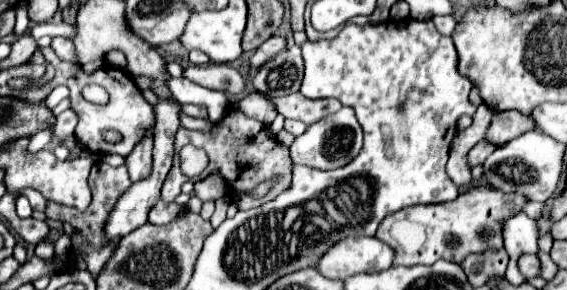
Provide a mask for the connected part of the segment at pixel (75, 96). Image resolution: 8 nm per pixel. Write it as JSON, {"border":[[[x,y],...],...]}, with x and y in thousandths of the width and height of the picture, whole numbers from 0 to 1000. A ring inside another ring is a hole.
{"border":[[[83,166],[83,214],[93,221],[93,234],[97,234],[97,269],[93,269],[83,297],[76,297],[76,303],[69,303],[69,310],[51,310],[51,317],[44,324],[44,345],[65,352],[65,345],[72,345],[76,331],[83,331],[101,290],[122,297],[122,310],[125,310],[125,331],[122,331],[122,338],[125,338],[125,372],[136,379],[136,393],[139,393],[139,421],[132,445],[132,469],[136,469],[136,483],[146,490],[164,531],[213,531],[213,538],[224,538],[224,531],[231,531],[231,517],[245,497],[245,483],[256,476],[256,455],[259,455],[266,434],[273,434],[273,372],[252,338],[252,324],[249,324],[249,310],[242,303],[242,290],[235,283],[235,269],[228,269],[217,241],[196,234],[196,228],[182,228],[182,234],[175,234],[175,241],[164,248],[164,255],[150,255],[150,248],[143,241],[143,228],[129,228],[129,221],[118,221],[118,214],[104,207],[101,186],[97,186],[90,166]],[[153,290],[175,290],[175,297],[182,297],[182,303],[189,310],[189,324],[192,324],[192,352],[182,359],[182,366],[171,366],[171,359],[164,359],[164,352],[153,352],[153,345],[143,331],[146,297],[153,297]],[[192,441],[196,441],[196,448],[206,448],[206,455],[217,469],[217,483],[206,490],[206,497],[185,490],[185,483],[182,483],[182,448],[192,448]]]}

